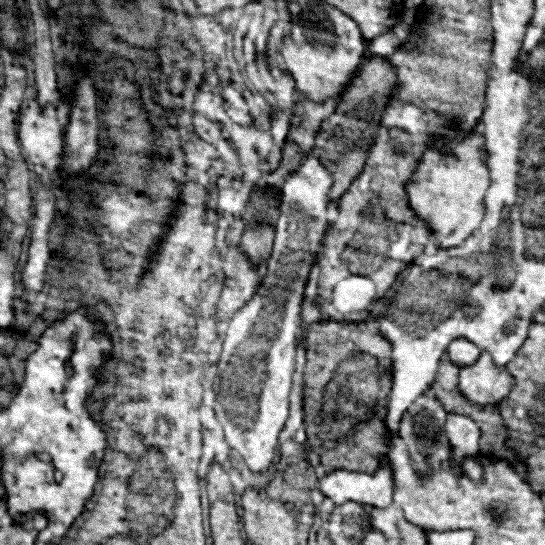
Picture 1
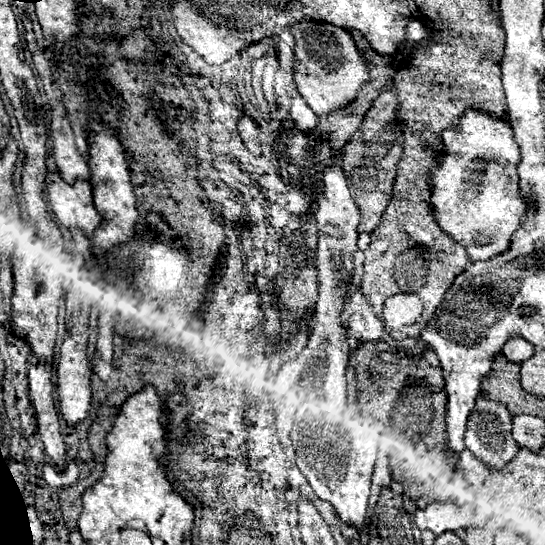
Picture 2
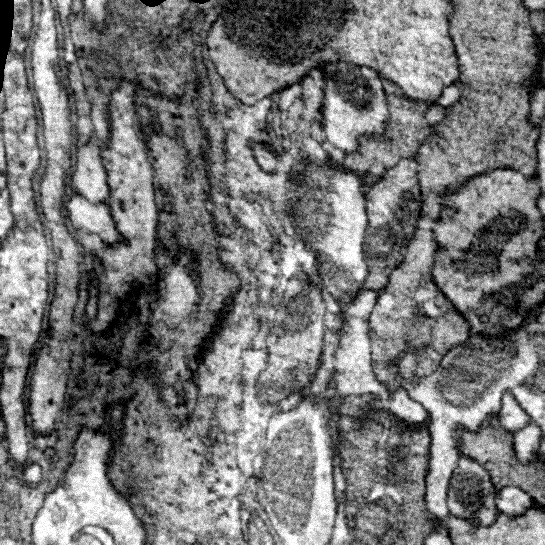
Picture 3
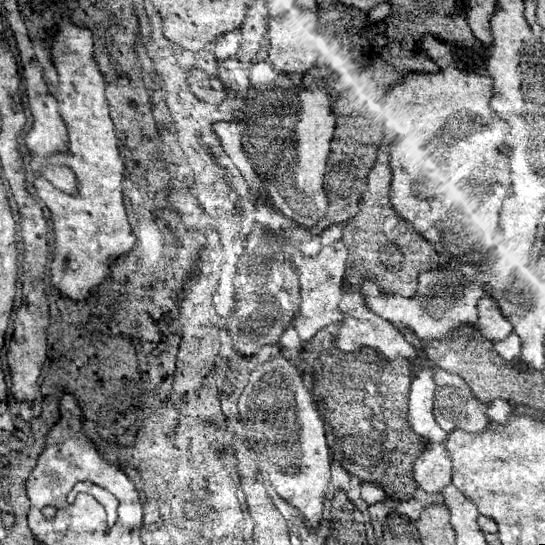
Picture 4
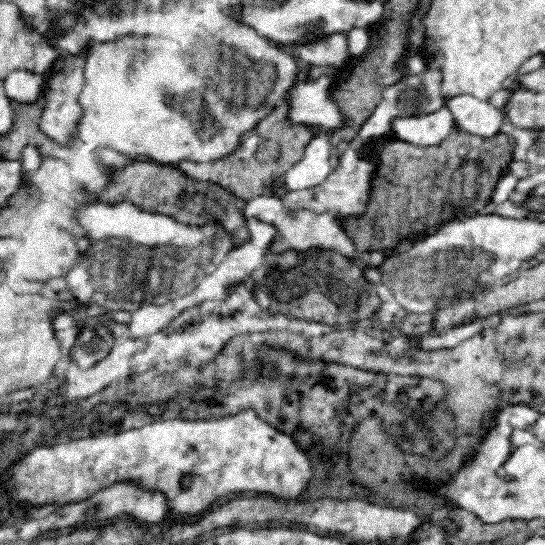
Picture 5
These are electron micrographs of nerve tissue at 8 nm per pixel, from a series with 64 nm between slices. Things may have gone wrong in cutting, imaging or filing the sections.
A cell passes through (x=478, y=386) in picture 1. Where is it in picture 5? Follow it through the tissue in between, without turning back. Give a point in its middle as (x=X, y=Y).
(x=357, y=42)

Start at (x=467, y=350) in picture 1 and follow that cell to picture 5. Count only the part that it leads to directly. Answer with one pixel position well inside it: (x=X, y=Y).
(x=332, y=50)

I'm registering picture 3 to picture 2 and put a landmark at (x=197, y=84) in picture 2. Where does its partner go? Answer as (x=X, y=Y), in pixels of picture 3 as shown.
(x=228, y=116)

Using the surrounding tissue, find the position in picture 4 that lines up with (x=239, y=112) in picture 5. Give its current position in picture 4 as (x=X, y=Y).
(x=433, y=227)

